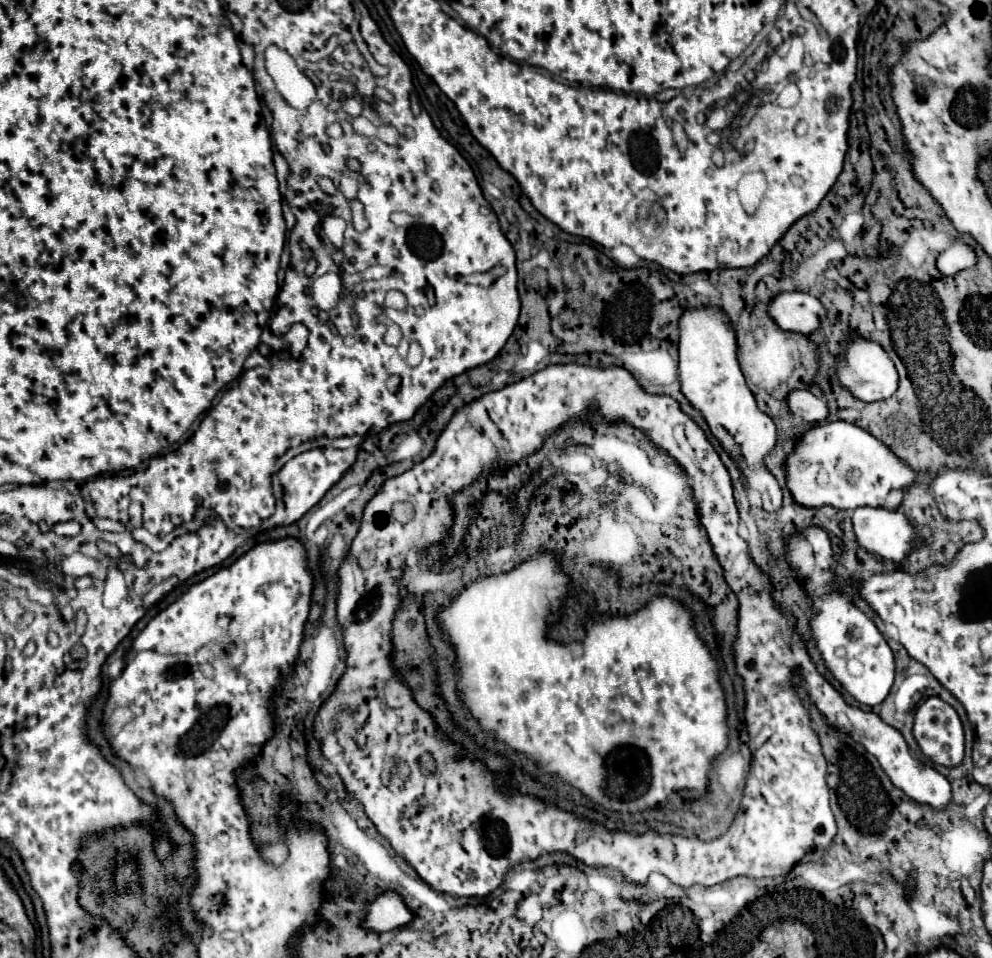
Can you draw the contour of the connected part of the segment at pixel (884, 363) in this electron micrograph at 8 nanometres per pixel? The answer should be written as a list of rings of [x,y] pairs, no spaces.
[[[853,336],[845,342],[843,352],[835,358],[835,378],[837,378],[839,386],[849,390],[851,396],[855,396],[857,400],[863,400],[863,402],[881,402],[881,400],[891,398],[893,392],[897,390],[897,382],[899,382],[895,364],[891,362],[891,358],[883,350],[883,346],[879,346],[879,342],[873,342],[863,336]]]

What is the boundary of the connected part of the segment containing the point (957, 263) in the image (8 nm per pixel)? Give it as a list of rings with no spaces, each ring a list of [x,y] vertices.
[[[953,242],[939,258],[937,258],[937,268],[941,270],[941,274],[945,276],[953,276],[959,270],[965,270],[969,266],[973,266],[975,260],[975,252],[971,246],[963,244],[963,242]]]

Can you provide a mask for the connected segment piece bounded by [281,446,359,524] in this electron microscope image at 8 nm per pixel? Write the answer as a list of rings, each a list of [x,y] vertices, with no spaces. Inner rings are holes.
[[[357,446],[347,448],[347,450],[337,450],[337,448],[313,448],[297,458],[289,460],[283,470],[281,470],[281,484],[285,488],[285,524],[295,522],[295,514],[303,516],[303,510],[311,510],[325,494],[327,490],[339,482],[339,478],[353,466],[357,458]]]

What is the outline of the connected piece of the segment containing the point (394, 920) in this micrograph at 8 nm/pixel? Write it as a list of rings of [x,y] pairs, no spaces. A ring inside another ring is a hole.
[[[383,892],[367,904],[367,918],[363,918],[363,928],[375,932],[389,932],[409,926],[413,918],[413,912],[403,902],[403,898],[399,898],[397,892]]]

